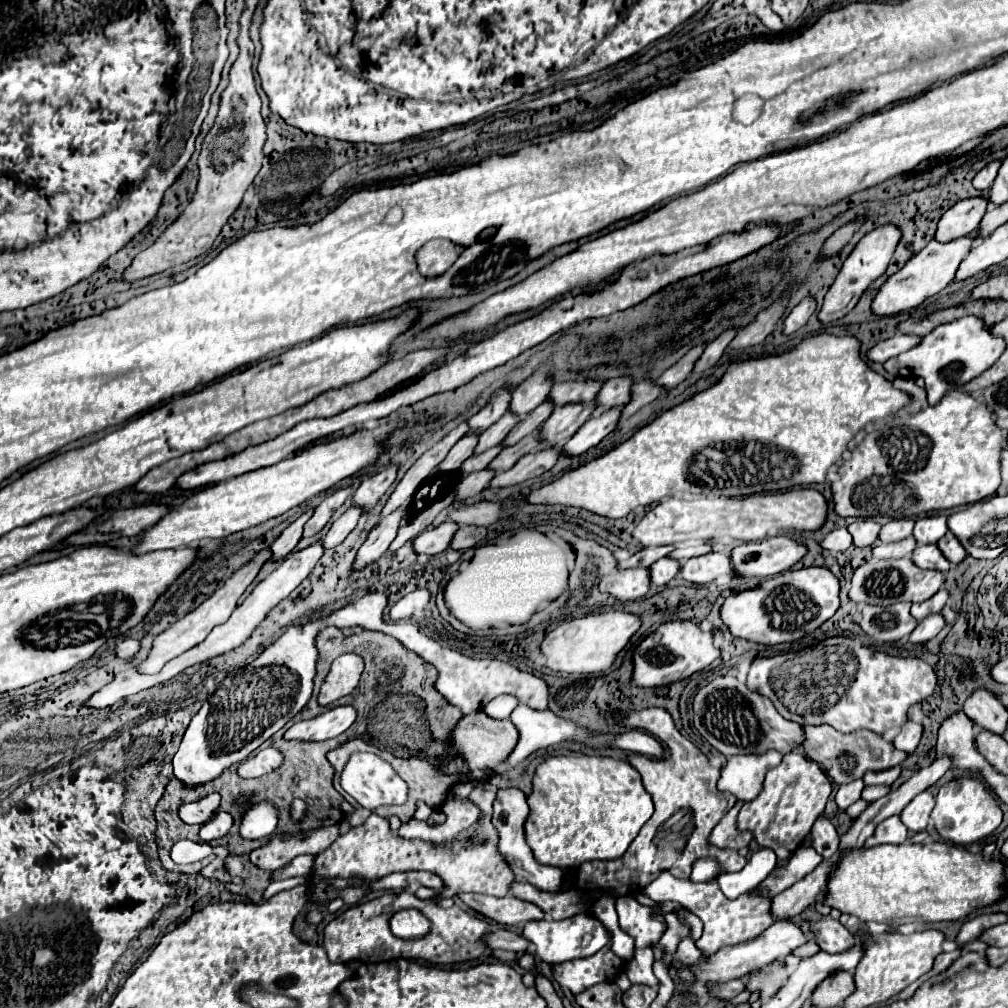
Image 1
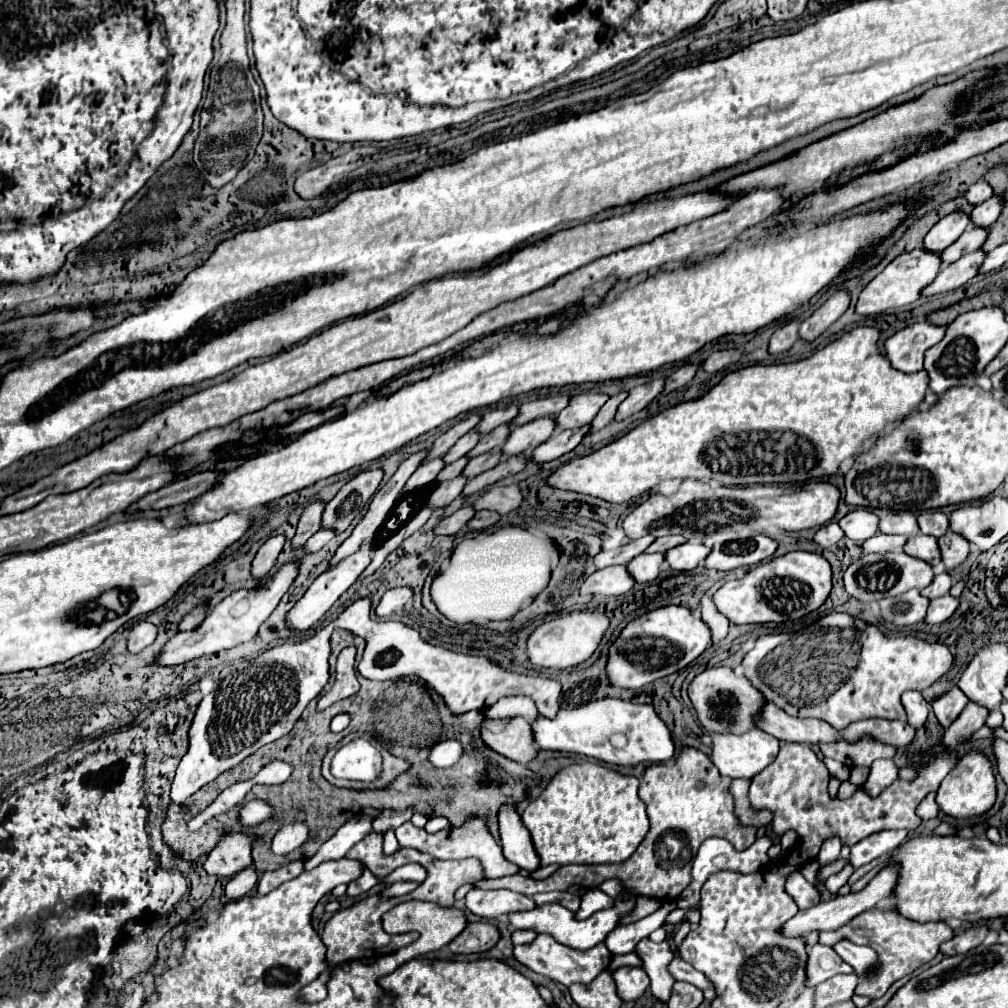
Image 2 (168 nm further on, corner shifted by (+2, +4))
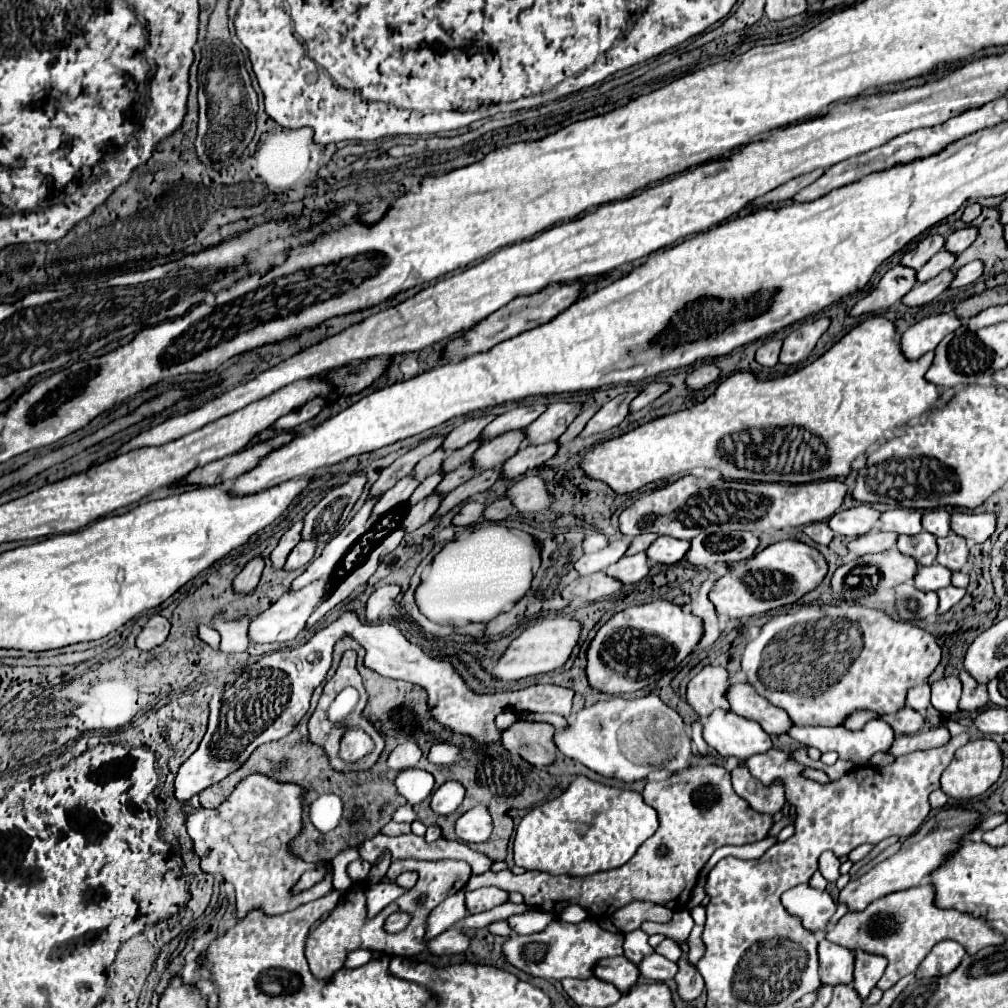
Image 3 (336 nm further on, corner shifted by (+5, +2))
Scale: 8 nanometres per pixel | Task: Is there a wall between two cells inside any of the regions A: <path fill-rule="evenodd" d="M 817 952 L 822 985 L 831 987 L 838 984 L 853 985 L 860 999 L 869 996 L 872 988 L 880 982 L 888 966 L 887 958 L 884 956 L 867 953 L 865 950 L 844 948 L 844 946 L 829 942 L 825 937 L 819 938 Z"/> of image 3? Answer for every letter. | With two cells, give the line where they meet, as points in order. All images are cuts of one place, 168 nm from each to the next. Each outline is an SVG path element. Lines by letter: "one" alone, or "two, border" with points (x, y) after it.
A: two, border (852, 949), (853, 967), (852, 984)

